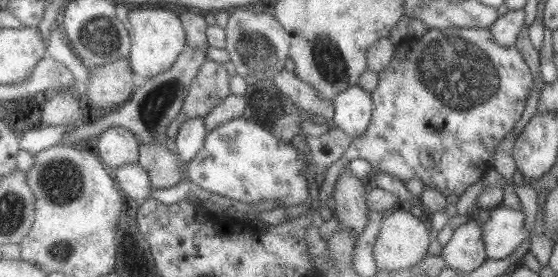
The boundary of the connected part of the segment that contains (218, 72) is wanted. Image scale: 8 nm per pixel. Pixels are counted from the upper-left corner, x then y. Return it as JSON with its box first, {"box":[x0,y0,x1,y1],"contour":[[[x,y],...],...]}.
{"box":[167,60,230,142],"contour":[[[205,60],[192,81],[189,93],[185,97],[184,106],[176,120],[167,129],[167,134],[173,142],[182,125],[188,119],[206,118],[212,109],[216,108],[230,91],[230,79],[224,64]]]}

